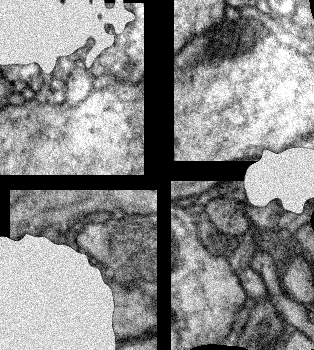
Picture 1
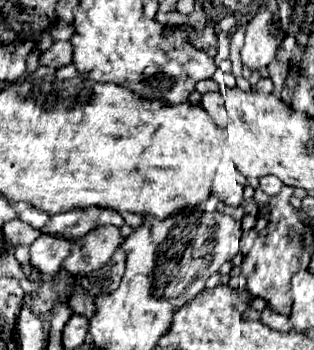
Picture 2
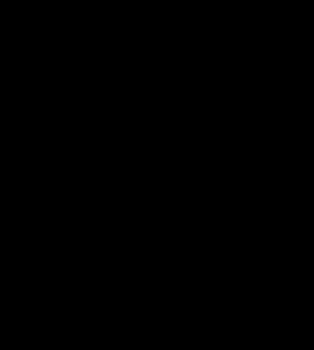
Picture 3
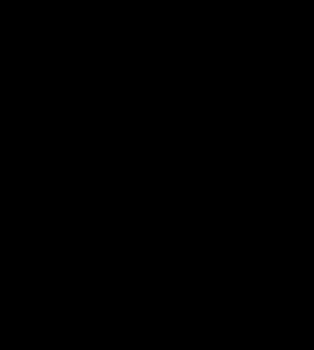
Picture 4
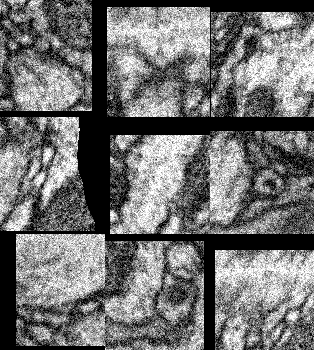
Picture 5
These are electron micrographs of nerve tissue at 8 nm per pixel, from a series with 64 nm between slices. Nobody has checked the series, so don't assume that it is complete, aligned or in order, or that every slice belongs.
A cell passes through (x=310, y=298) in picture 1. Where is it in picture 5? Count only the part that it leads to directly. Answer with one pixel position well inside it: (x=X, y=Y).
(x=19, y=218)

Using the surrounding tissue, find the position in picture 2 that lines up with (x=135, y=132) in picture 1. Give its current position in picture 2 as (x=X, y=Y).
(x=148, y=140)

